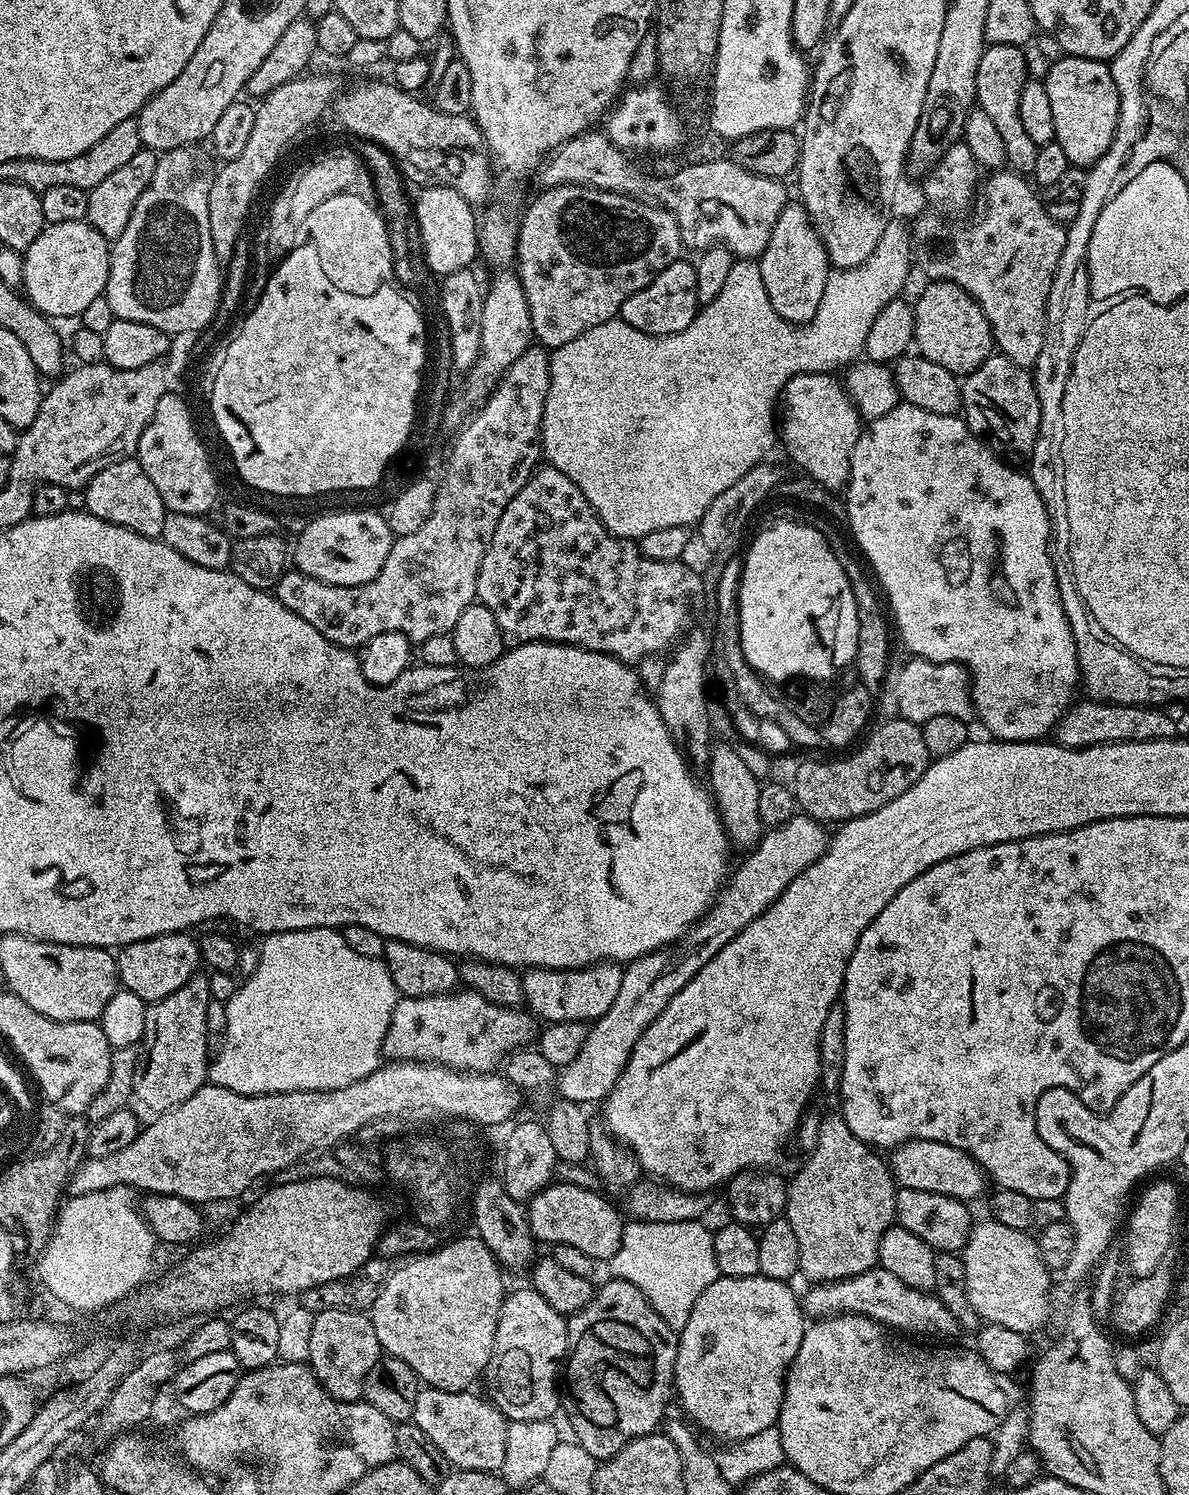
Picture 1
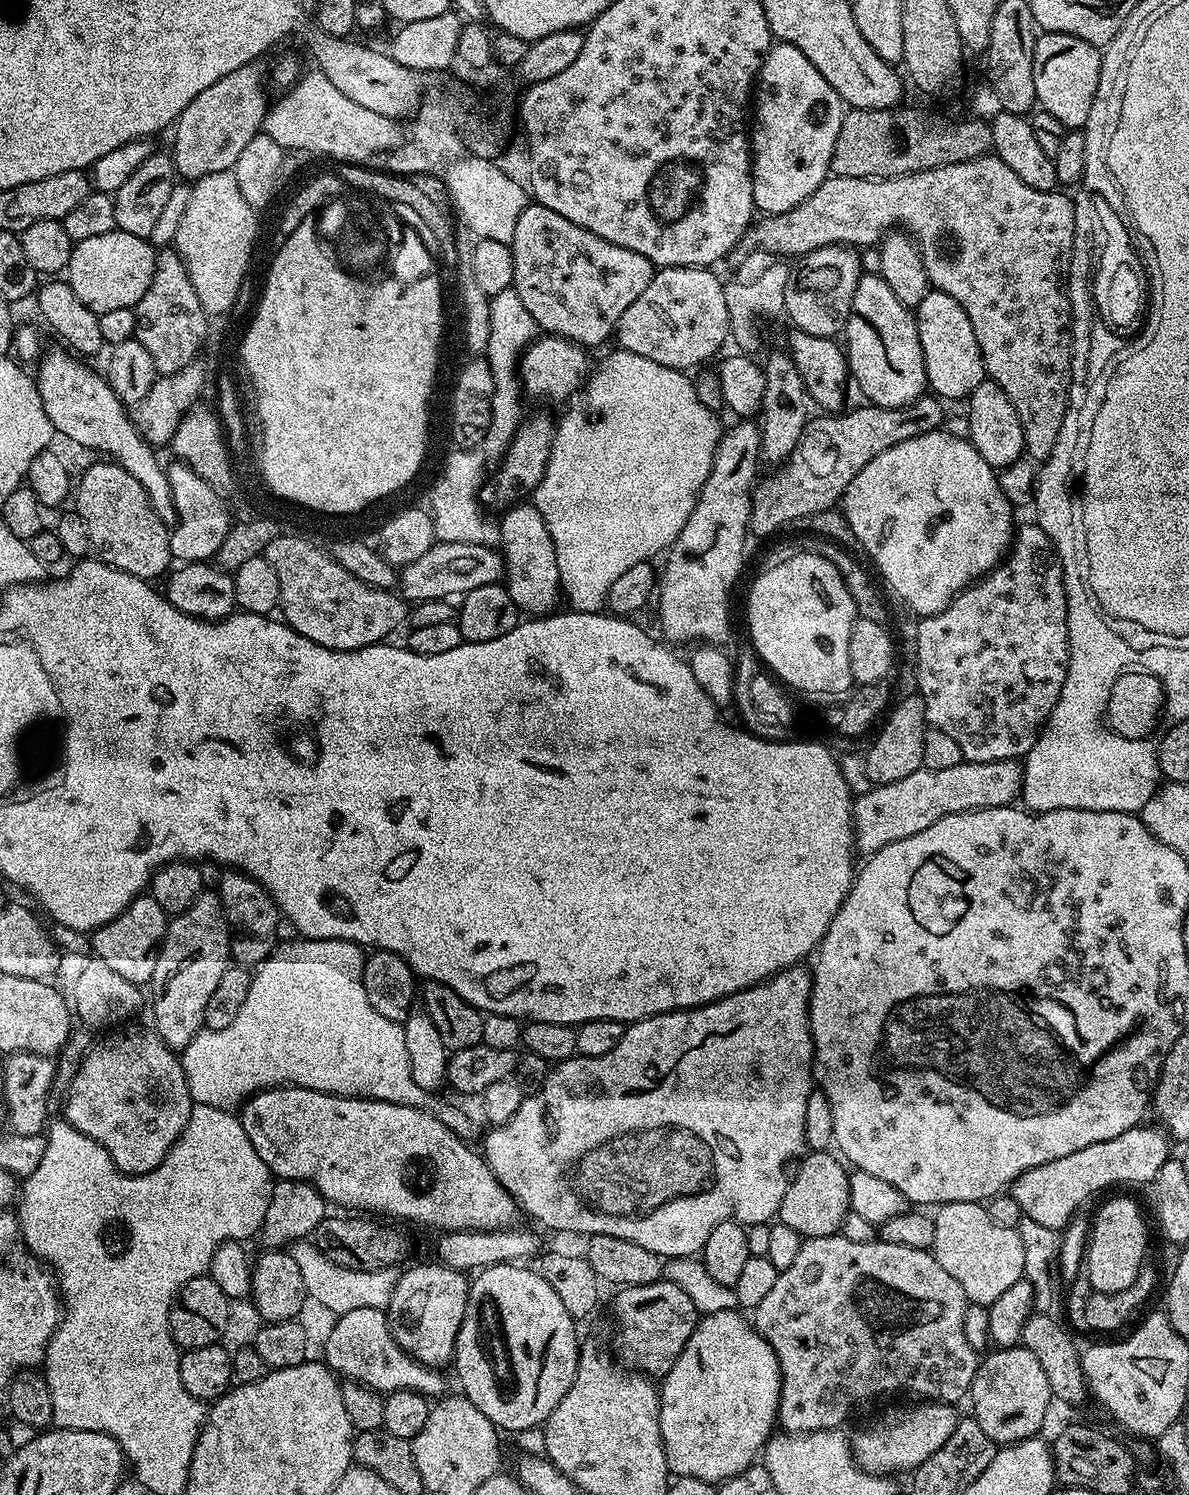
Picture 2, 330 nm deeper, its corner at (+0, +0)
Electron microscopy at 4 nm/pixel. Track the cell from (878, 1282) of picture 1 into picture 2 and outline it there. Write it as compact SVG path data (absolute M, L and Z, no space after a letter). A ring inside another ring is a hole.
M842 1235L823 1236L804 1240L802 1250L798 1250L798 1258L785 1272L781 1272L778 1282L766 1293L766 1299L758 1302L751 1313L750 1320L756 1333L774 1350L780 1367L780 1414L778 1424L785 1433L803 1434L817 1432L827 1428L840 1428L843 1420L855 1410L859 1404L867 1402L871 1396L880 1396L883 1392L909 1392L912 1398L924 1402L939 1402L955 1405L969 1395L978 1363L978 1354L966 1342L966 1334L962 1331L962 1318L966 1314L969 1301L962 1286L938 1266L931 1251L910 1250L910 1246L890 1246L879 1238L870 1242L850 1242L850 1238Z

